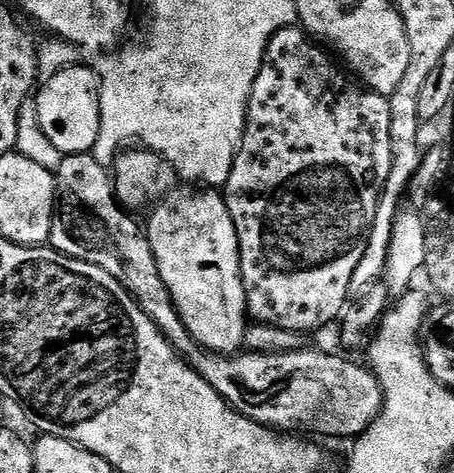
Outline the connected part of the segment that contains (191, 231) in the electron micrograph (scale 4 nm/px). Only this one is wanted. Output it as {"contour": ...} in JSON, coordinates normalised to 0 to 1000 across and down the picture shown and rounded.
{"contour":[[[401,391],[394,404],[374,404],[348,429],[330,455],[330,474],[317,488],[344,548],[352,586],[379,628],[385,653],[396,662],[414,704],[430,717],[447,744],[474,751],[513,751],[535,740],[546,689],[542,622],[533,600],[533,571],[524,541],[520,476],[502,450],[496,419],[471,400],[416,404]]]}

